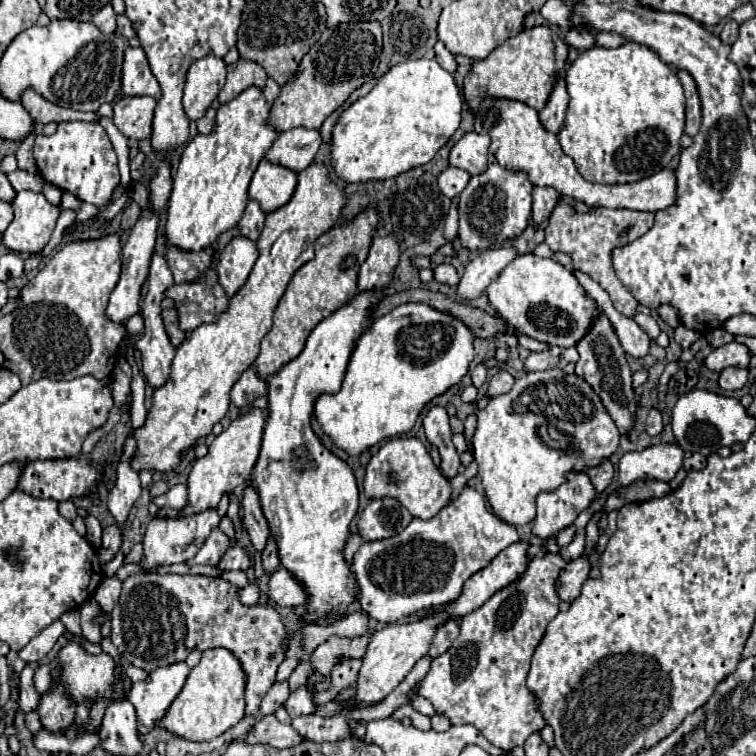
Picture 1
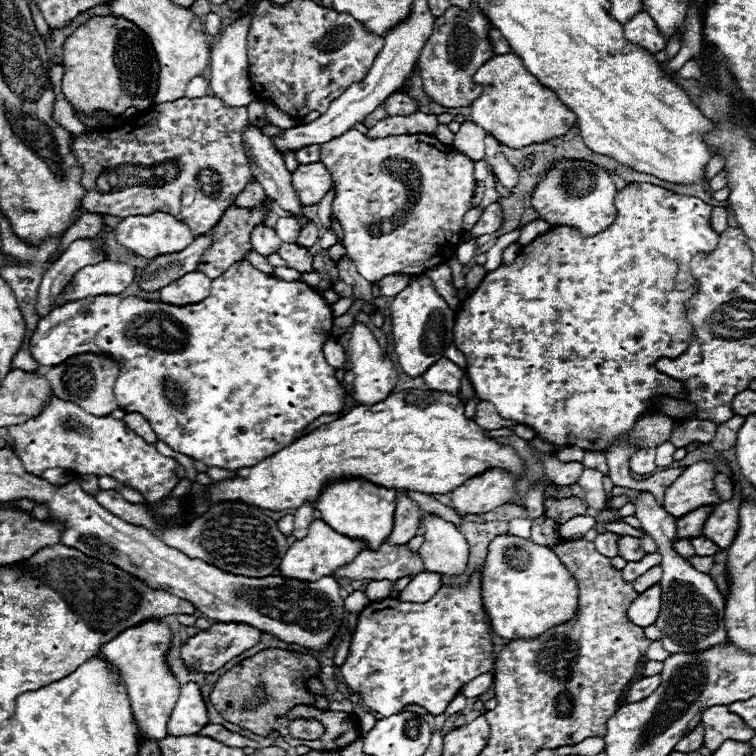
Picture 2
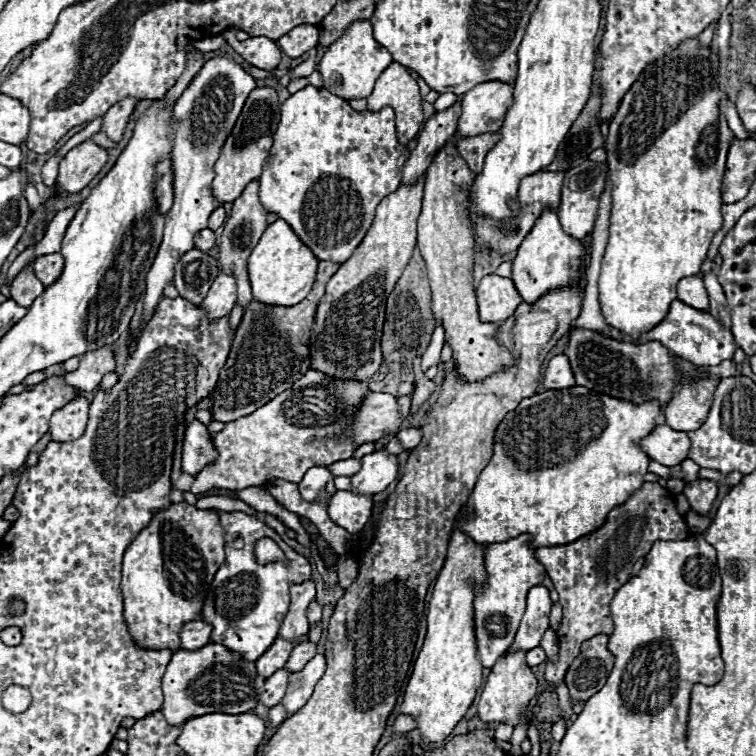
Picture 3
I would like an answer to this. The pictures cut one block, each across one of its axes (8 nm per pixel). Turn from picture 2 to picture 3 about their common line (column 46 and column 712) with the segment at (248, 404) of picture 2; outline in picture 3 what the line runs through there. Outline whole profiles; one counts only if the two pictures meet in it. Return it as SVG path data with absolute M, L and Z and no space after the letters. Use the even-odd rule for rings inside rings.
M674 300L668 316L650 332L644 334L644 340L662 342L672 354L696 364L696 366L716 366L722 360L732 360L736 352L736 344L732 332L724 328L710 312L700 312L680 300Z

